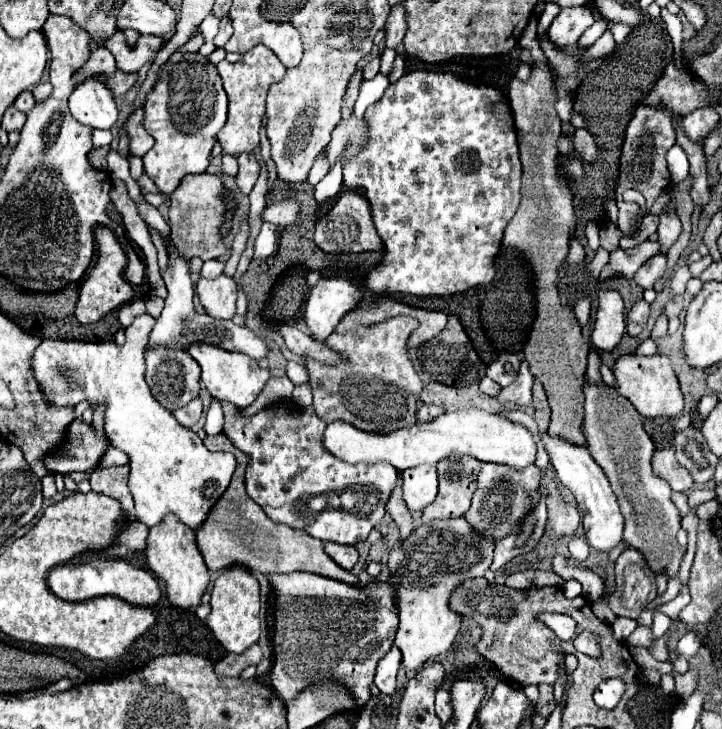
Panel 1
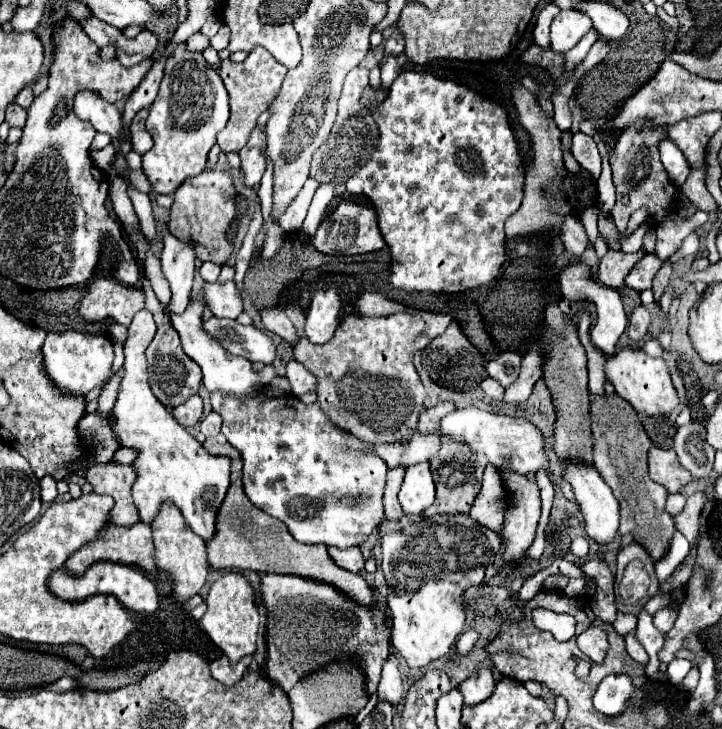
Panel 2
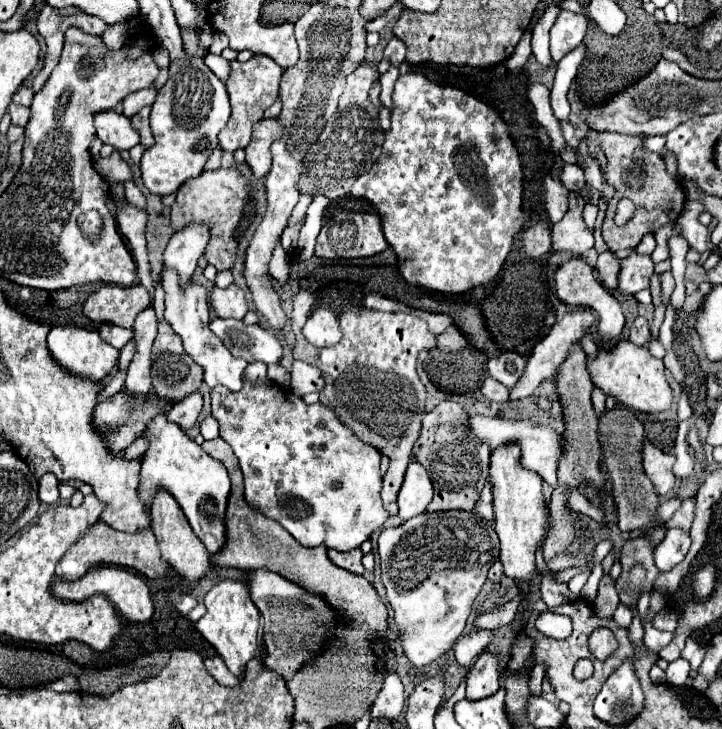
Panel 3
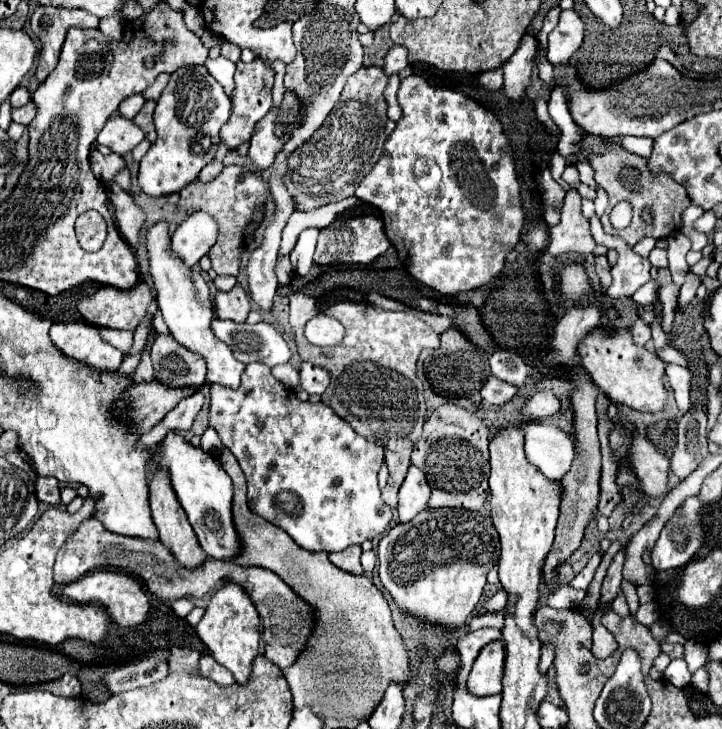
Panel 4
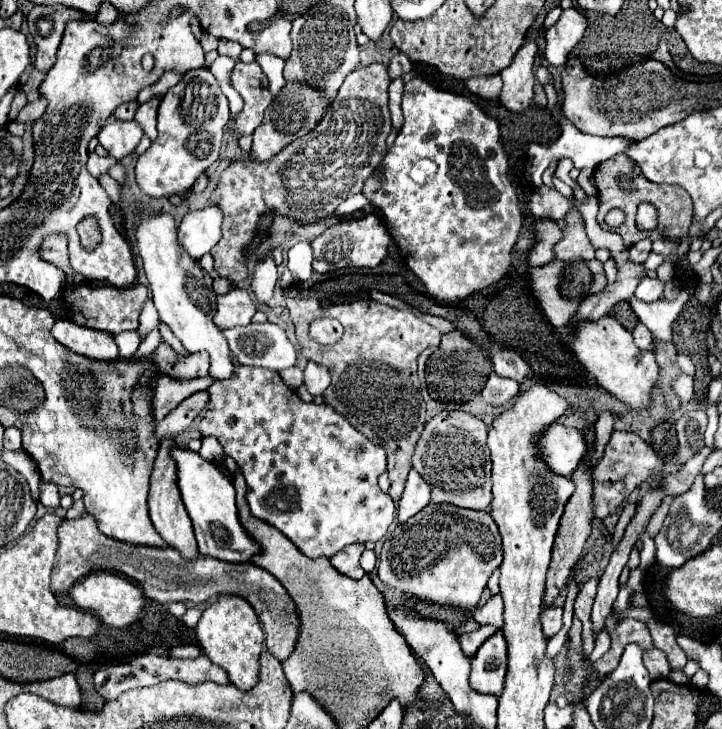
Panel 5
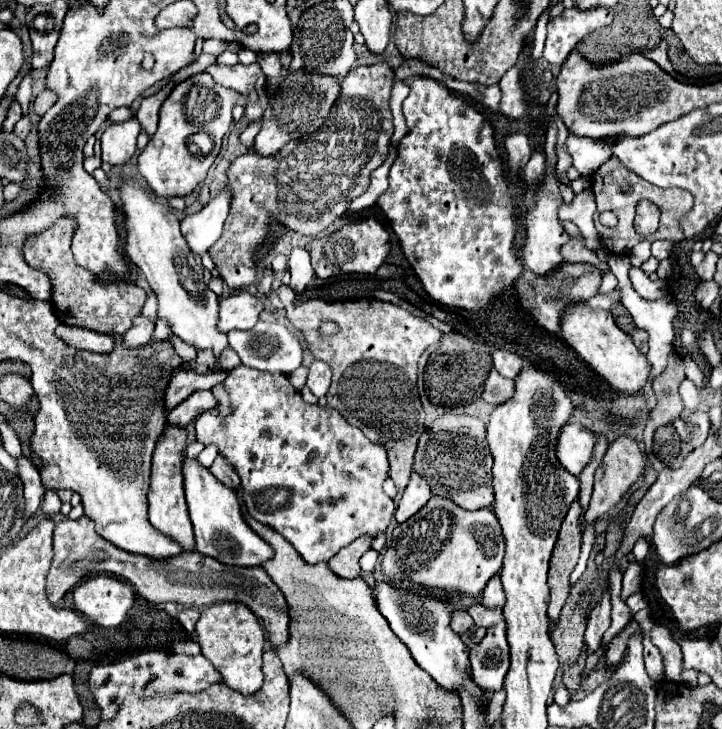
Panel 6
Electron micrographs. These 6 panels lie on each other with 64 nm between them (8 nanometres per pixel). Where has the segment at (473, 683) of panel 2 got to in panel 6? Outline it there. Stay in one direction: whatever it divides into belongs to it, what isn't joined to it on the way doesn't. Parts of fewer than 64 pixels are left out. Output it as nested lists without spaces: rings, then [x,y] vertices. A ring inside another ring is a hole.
[[[498,622],[486,628],[486,636],[470,648],[470,664],[474,682],[486,690],[496,692],[504,684],[504,676],[510,666],[506,622]]]

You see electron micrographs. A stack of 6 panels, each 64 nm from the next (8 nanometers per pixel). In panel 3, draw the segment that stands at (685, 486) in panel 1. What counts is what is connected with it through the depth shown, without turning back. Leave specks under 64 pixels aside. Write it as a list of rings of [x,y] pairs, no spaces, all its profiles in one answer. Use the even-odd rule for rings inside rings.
[[[644,440],[644,444],[642,444],[642,468],[644,468],[644,474],[650,478],[654,492],[658,496],[670,498],[676,492],[676,476],[672,474],[672,460],[674,460],[674,456],[664,454],[654,444]]]

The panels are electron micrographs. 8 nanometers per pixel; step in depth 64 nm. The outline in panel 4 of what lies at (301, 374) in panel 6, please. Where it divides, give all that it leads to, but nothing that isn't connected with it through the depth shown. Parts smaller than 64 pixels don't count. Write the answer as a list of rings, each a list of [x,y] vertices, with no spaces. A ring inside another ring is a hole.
[[[290,364],[272,368],[272,374],[274,374],[276,380],[280,380],[280,382],[282,382],[284,386],[288,386],[288,388],[296,388],[296,386],[300,384],[300,380],[298,380],[298,370],[296,370],[294,366],[290,366]]]

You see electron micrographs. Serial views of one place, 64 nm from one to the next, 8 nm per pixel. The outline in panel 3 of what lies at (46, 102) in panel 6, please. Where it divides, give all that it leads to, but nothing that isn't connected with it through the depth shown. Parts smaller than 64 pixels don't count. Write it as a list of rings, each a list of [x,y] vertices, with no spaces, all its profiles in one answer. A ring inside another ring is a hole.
[[[10,104],[8,106],[8,112],[10,112],[10,116],[12,116],[12,124],[16,124],[16,126],[26,126],[28,124],[28,120],[30,120],[30,108],[26,108],[26,106],[16,106],[16,104]]]

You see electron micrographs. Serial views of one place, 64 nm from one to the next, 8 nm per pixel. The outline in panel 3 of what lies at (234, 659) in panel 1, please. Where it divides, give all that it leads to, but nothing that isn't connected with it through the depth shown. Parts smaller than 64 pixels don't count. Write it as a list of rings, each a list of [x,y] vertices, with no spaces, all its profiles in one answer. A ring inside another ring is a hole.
[[[218,656],[206,658],[204,666],[206,666],[206,672],[222,686],[236,686],[240,682],[240,678],[236,678],[236,676],[232,676],[232,672],[228,672],[226,664]]]

